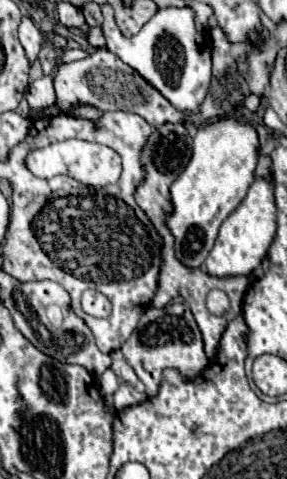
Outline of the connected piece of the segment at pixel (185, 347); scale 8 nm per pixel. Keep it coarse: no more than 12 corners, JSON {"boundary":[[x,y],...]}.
{"boundary":[[189,306],[147,308],[121,346],[157,394],[165,368],[195,378],[209,362]]}

